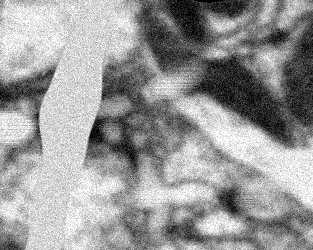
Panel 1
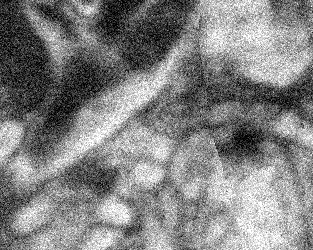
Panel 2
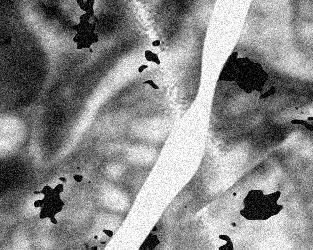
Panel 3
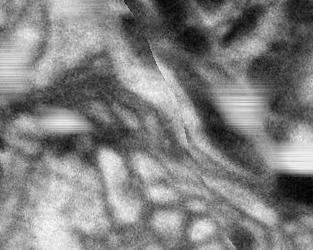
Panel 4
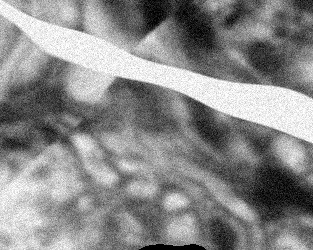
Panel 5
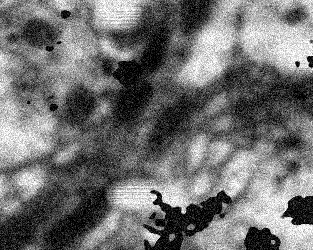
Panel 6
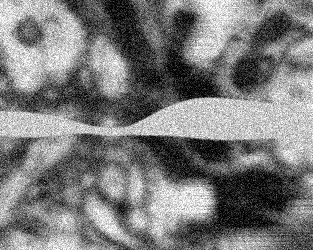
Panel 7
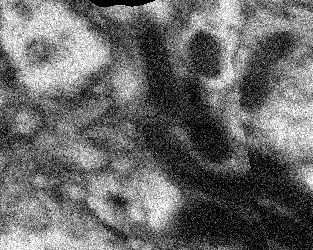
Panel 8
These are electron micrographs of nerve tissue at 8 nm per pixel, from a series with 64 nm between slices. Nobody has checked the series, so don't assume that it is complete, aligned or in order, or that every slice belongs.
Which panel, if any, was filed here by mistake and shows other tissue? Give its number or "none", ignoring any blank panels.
none

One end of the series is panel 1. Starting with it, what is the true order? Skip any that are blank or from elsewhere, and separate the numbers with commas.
1, 2, 3, 4, 5, 6, 7, 8

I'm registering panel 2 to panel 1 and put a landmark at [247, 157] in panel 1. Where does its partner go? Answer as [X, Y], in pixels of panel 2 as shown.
[87, 142]

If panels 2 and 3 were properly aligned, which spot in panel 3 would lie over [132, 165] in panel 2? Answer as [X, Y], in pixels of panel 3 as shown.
[118, 150]

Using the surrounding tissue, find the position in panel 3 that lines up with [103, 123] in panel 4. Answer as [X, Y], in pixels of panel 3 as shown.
[239, 117]

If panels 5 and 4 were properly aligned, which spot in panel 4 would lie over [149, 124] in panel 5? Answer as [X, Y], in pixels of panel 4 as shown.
[170, 151]

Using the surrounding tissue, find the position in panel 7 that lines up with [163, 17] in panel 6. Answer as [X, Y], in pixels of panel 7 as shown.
[157, 23]

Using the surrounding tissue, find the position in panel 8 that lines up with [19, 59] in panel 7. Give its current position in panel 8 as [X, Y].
[31, 73]

